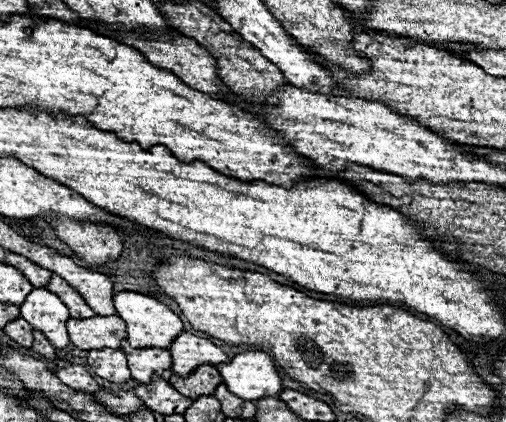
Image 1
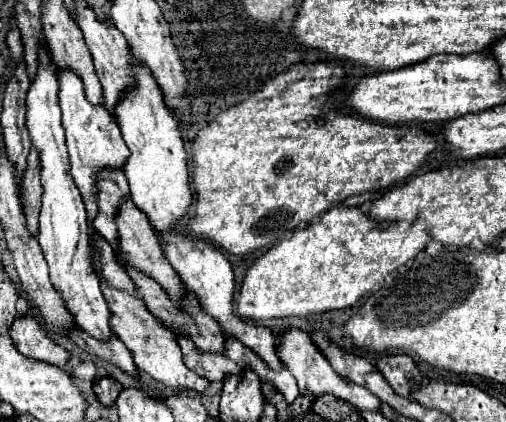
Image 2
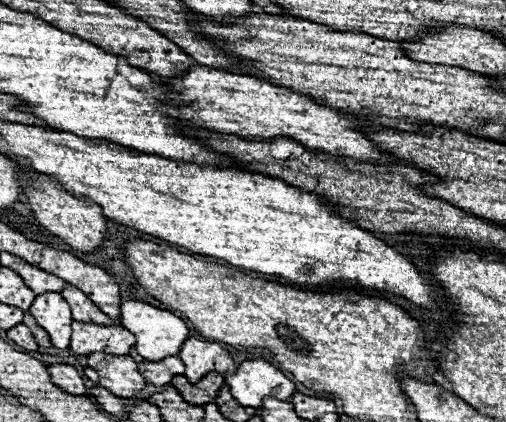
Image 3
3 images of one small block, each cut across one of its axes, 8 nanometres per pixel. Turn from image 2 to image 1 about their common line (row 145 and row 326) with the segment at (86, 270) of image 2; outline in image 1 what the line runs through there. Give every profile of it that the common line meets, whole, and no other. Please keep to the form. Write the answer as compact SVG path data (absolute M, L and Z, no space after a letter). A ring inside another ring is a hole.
M34 288L20 308L22 318L32 324L34 330L40 330L54 348L68 346L66 322L70 314L56 294L48 292L46 288Z

